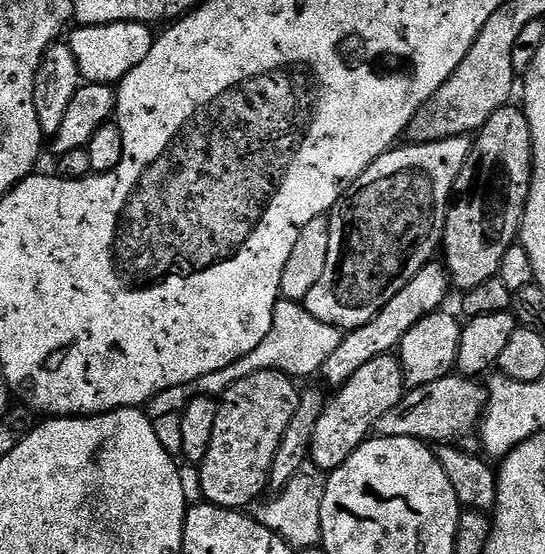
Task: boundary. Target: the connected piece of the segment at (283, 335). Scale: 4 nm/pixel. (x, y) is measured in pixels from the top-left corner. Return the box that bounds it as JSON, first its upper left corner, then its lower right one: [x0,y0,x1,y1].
[145,299,344,421]

